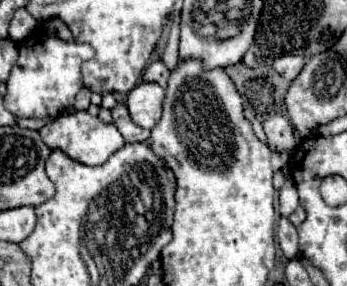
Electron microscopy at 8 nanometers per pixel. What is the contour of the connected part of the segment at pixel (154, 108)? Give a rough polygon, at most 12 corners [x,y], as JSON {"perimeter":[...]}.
{"perimeter":[[139,83],[129,91],[131,119],[153,129],[161,117],[165,89]]}

